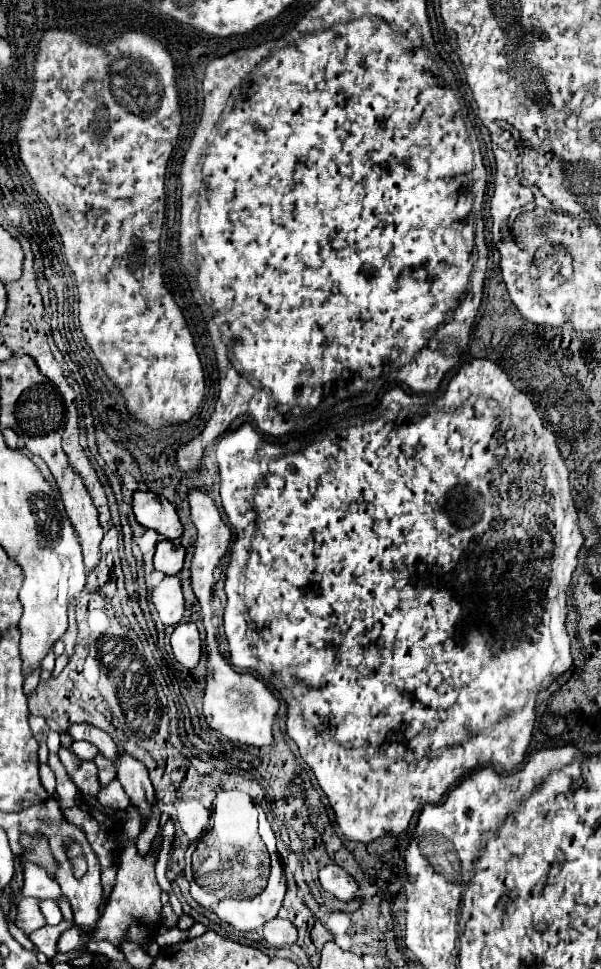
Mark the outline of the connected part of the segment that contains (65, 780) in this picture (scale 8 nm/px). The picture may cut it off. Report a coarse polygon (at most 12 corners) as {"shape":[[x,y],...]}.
{"shape":[[51,753],[49,767],[57,777],[59,807],[73,807],[79,795],[61,759]]}

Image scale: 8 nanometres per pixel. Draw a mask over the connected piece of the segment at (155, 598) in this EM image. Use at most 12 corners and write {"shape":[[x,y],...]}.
{"shape":[[165,577],[153,591],[163,625],[185,613],[181,579]]}

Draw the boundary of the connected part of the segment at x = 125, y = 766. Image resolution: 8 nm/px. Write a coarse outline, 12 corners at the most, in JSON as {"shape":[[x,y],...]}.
{"shape":[[119,751],[117,779],[131,805],[151,817],[155,791],[147,767]]}

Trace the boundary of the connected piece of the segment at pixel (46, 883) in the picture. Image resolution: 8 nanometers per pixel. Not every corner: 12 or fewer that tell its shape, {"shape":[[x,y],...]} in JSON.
{"shape":[[25,859],[21,895],[61,901],[61,889],[45,869]]}

